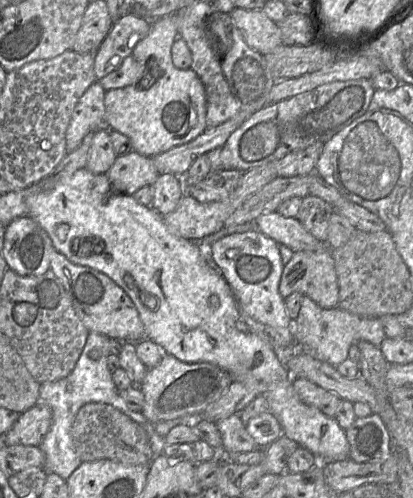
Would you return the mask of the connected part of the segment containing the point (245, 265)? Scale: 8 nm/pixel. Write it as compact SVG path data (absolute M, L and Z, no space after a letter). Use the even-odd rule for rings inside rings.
M253 228L224 236L204 250L230 285L240 311L273 328L290 329L293 335L293 321L287 313L285 299L279 293L284 265L278 243Z

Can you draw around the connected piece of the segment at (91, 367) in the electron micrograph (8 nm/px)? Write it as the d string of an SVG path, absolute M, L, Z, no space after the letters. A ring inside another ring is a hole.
M89 332L83 351L73 371L64 379L43 382L40 385L38 403L46 404L51 408L52 423L38 447L40 447L45 456L44 469L48 473L59 475L64 480L67 480L82 463L73 448L71 427L77 412L87 403L109 404L141 425L148 433L154 457L162 455L166 445L164 437L154 431L154 424L148 422L141 412L129 409L125 400L120 396L107 363L107 356L111 354L110 340L106 335ZM94 349L100 350L100 358L90 358L90 351Z

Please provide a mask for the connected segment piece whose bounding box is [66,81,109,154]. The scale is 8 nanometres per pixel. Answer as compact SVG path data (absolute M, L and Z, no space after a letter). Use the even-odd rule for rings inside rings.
M95 81L75 105L66 131L66 152L74 151L88 133L109 129L104 96L106 90Z

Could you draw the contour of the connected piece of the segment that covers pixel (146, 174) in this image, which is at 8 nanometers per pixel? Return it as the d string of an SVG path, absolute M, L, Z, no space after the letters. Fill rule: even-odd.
M132 150L127 154L117 155L106 175L110 183L118 187L111 187L110 194L132 195L143 186L151 186L159 172L151 157Z

